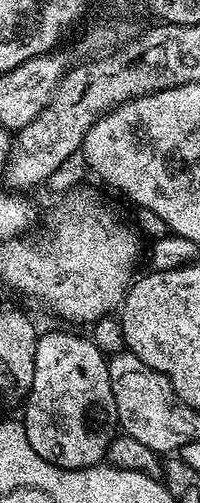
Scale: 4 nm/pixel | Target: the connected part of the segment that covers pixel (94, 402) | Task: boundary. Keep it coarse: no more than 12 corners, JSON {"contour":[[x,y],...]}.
{"contour":[[41,331],[22,423],[59,468],[101,463],[118,424],[105,353]]}

